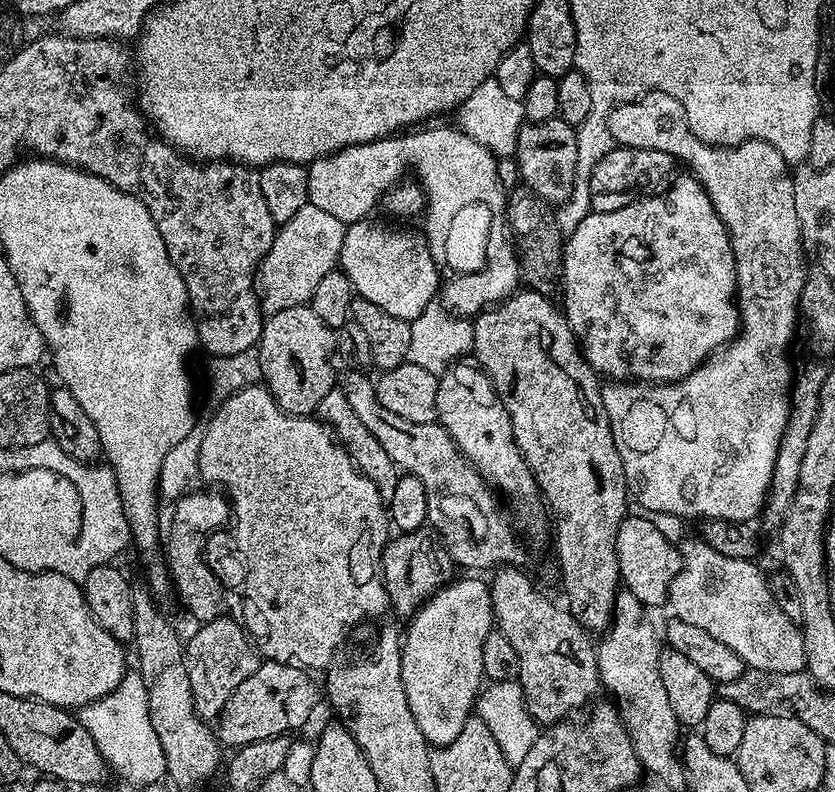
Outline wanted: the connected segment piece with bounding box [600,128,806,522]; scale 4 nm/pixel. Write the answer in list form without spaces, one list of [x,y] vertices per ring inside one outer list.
[[[687,128],[684,132],[684,136],[680,136],[680,132],[676,132],[676,140],[684,140],[684,144],[688,144],[688,148],[684,148],[684,153],[681,154],[679,159],[683,163],[688,163],[687,171],[691,175],[695,176],[699,184],[706,190],[706,194],[710,198],[710,202],[714,206],[714,210],[718,210],[718,218],[722,218],[722,222],[728,227],[728,237],[732,243],[732,249],[734,250],[734,262],[736,263],[736,303],[740,310],[740,330],[737,332],[734,339],[729,340],[723,348],[712,353],[704,363],[692,371],[690,375],[681,380],[676,380],[672,384],[650,384],[647,382],[608,382],[600,389],[600,397],[604,403],[604,409],[608,415],[608,421],[612,427],[612,433],[614,434],[614,442],[618,446],[618,454],[622,458],[622,470],[626,474],[626,482],[628,483],[628,491],[631,499],[636,500],[641,504],[643,511],[648,514],[656,514],[652,512],[665,512],[668,516],[700,516],[701,521],[724,519],[735,522],[745,522],[744,520],[752,520],[761,515],[764,507],[764,501],[768,499],[768,490],[772,487],[772,475],[774,474],[774,462],[778,458],[778,450],[780,449],[780,439],[782,434],[786,430],[788,425],[788,416],[792,413],[792,381],[794,379],[793,369],[788,369],[788,343],[792,340],[792,335],[796,332],[796,316],[801,315],[802,309],[800,306],[800,295],[804,293],[804,278],[806,275],[806,253],[804,251],[804,244],[800,240],[800,223],[798,222],[798,210],[794,210],[794,186],[792,185],[793,173],[790,171],[790,165],[782,158],[782,154],[778,154],[778,150],[774,150],[774,146],[770,146],[770,142],[762,142],[761,140],[747,140],[741,144],[734,144],[731,146],[717,146],[715,144],[703,144],[692,131]]]

